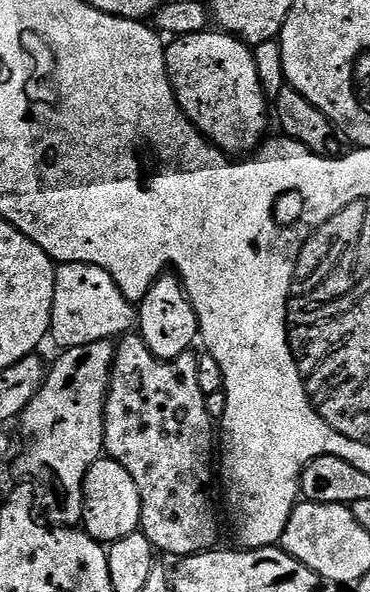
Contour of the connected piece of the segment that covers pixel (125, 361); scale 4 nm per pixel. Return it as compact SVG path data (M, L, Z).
M125 335L116 342L117 354L113 360L113 374L109 377L109 390L105 395L105 453L135 479L135 487L139 487L141 500L140 532L145 534L158 554L170 553L173 559L190 557L196 553L208 553L218 544L217 541L217 509L213 506L213 481L215 485L215 423L207 415L205 393L199 387L199 371L197 370L196 352L190 351L179 355L173 361L161 361L145 345L140 335Z

